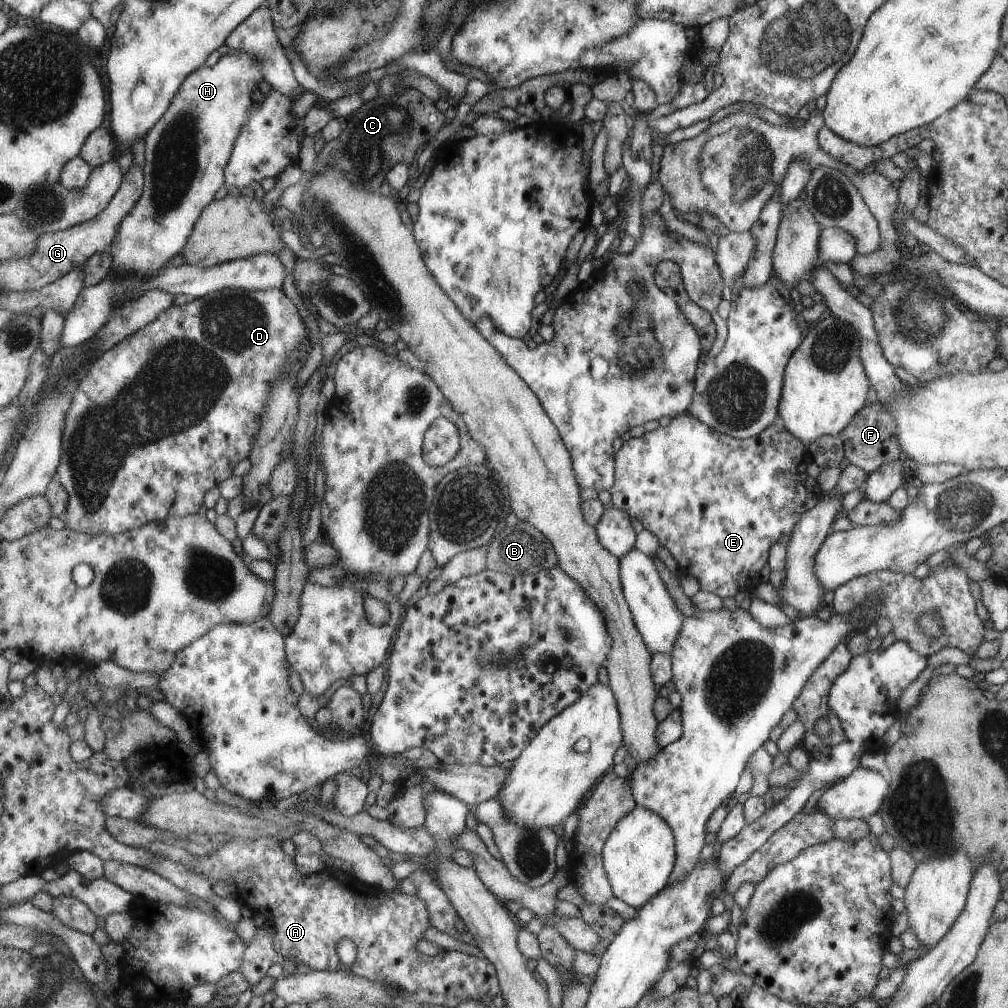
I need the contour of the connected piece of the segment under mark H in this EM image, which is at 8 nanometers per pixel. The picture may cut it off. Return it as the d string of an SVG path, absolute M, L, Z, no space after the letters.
M231 50L221 55L213 66L199 66L184 78L168 109L143 138L143 192L108 249L114 260L111 273L117 276L137 275L147 280L161 267L167 268L169 258L180 252L188 240L189 232L192 232L193 224L196 224L201 212L214 199L213 194L223 184L223 166L228 164L236 136L248 121L248 110L253 104L251 94L262 80L260 63L252 55L245 51Z

